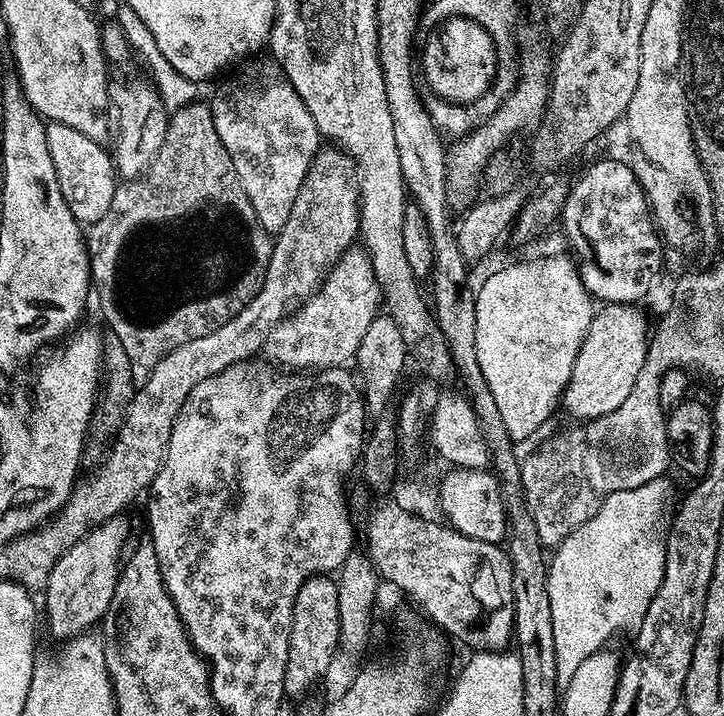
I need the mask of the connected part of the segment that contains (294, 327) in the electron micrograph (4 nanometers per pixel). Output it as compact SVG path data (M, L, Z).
M352 246L328 269L320 287L270 333L263 355L268 355L273 365L284 370L340 368L355 357L362 336L381 308L380 283L368 253Z

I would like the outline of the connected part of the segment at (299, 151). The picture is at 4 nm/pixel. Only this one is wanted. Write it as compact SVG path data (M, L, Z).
M271 58L253 59L253 64L245 63L241 72L233 71L228 81L210 100L214 130L218 130L218 138L222 138L222 146L230 154L234 162L236 179L240 181L244 196L252 207L252 216L263 231L275 234L286 226L286 218L290 218L290 209L294 206L294 198L298 198L298 190L302 190L302 182L312 164L312 157L322 147L322 137L314 126L314 118L310 118L310 110L302 98L298 98L298 90L290 86L286 74L280 65Z

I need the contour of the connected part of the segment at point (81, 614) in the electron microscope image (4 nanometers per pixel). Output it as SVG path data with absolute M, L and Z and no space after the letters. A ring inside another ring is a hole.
M120 518L108 520L87 532L66 554L62 554L62 558L58 558L54 570L50 570L48 584L42 589L42 616L48 619L49 634L59 642L87 633L91 624L99 625L108 613L122 557L129 543L128 528L122 521Z

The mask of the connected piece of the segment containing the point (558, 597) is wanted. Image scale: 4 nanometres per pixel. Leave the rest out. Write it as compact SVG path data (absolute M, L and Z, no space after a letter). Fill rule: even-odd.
M668 478L651 480L646 482L646 486L634 486L634 490L618 490L614 494L610 494L600 504L598 514L594 514L594 518L590 518L582 526L578 526L567 536L560 544L559 548L551 553L550 563L548 564L548 598L550 600L550 622L554 630L554 658L556 659L556 682L557 685L563 686L570 682L570 678L574 678L574 674L578 671L578 666L582 666L582 662L586 662L586 658L590 658L590 654L601 651L605 647L604 644L619 628L624 628L627 624L636 626L646 614L647 607L650 606L651 600L658 593L658 588L662 585L664 570L664 554L665 554L665 524L664 515L668 512L668 503L672 500L672 484Z

